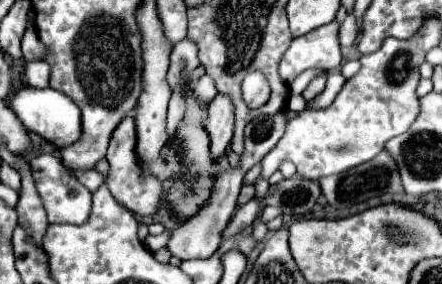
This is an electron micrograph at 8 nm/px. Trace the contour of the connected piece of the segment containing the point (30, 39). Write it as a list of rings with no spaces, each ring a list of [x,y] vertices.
[[[30,20],[26,22],[26,32],[22,36],[22,52],[24,52],[24,60],[42,60],[44,46],[40,44]]]

